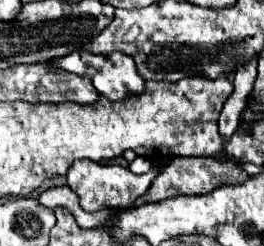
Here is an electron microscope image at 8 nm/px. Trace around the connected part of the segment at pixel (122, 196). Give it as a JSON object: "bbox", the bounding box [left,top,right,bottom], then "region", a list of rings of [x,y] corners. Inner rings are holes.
{"bbox":[66,160,164,212],"region":[[[80,160],[80,162],[72,164],[72,170],[68,170],[66,178],[68,178],[68,186],[78,194],[80,206],[86,212],[96,212],[102,208],[130,208],[134,204],[134,200],[150,188],[154,178],[162,170],[164,170],[164,166],[154,166],[150,172],[138,176],[118,164],[98,164],[98,162]]]}

